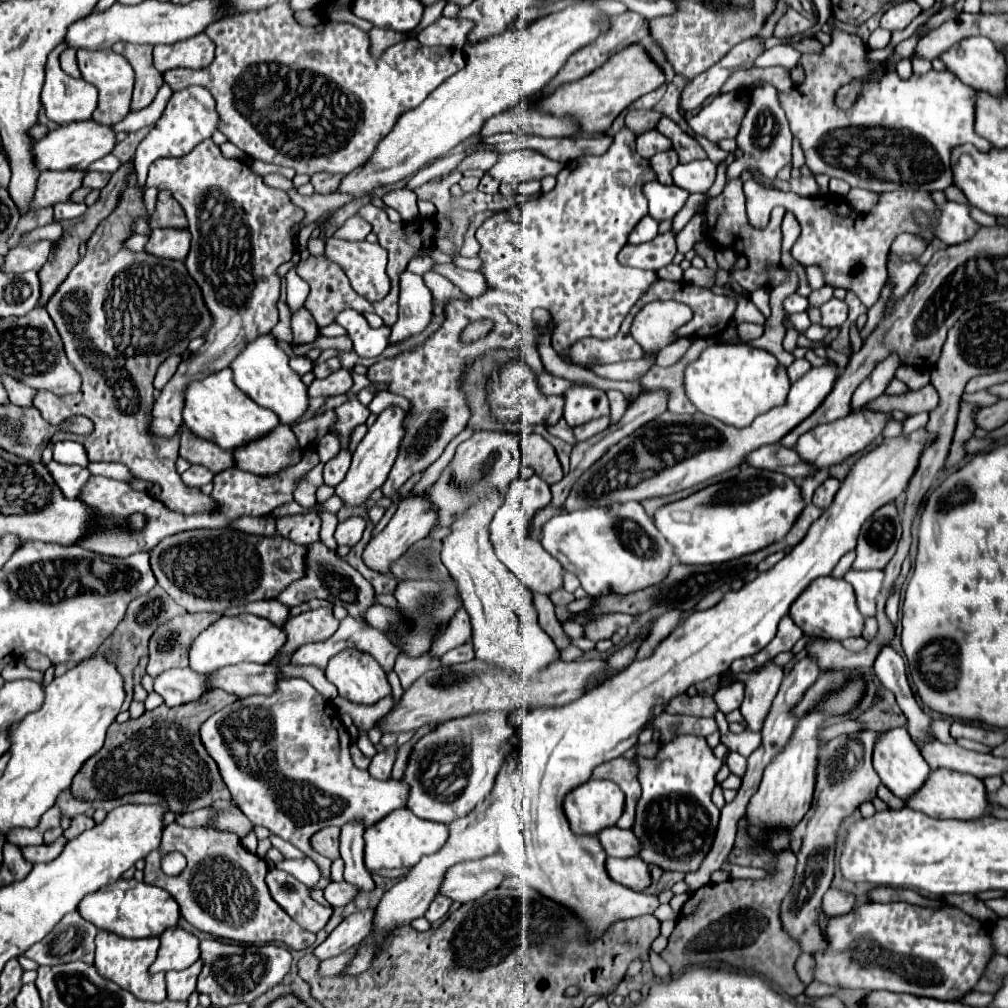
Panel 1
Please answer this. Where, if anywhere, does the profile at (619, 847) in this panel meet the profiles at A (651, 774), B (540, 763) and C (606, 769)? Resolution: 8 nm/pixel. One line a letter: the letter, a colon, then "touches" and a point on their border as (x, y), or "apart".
A: touches (640, 839)
B: touches (601, 845)
C: touches (623, 828)

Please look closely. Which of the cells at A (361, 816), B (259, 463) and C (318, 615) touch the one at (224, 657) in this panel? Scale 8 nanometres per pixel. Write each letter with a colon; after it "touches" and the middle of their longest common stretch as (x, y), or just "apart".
A: apart
B: apart
C: touches (285, 641)

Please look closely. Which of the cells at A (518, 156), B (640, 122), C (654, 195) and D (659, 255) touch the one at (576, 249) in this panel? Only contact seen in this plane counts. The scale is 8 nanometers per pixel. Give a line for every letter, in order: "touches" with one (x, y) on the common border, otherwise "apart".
A: touches (559, 171)
B: touches (631, 130)
C: touches (645, 195)
D: touches (627, 265)

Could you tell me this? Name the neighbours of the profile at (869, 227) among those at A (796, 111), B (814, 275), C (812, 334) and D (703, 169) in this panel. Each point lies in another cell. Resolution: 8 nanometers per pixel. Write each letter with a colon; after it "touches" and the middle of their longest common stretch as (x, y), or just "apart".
A: touches (906, 189)
B: touches (820, 269)
C: apart
D: apart

